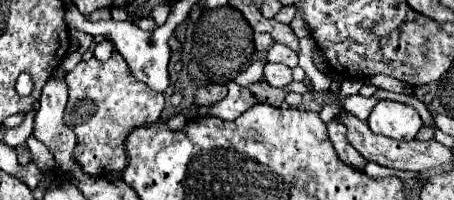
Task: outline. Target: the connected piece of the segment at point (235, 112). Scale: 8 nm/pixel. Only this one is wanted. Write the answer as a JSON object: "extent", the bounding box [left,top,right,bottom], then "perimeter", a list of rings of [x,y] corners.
{"extent":[198,83,258,121],"perimeter":[[[230,83],[228,85],[228,95],[214,105],[198,107],[198,115],[200,117],[214,115],[214,117],[220,117],[220,119],[226,119],[226,121],[234,121],[238,115],[242,115],[246,109],[250,109],[256,103],[258,103],[256,97],[246,87]]]}

